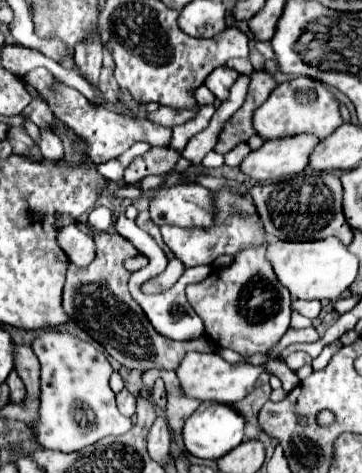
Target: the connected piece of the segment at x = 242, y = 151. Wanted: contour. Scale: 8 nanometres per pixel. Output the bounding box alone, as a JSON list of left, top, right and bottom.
[225,143,251,167]

